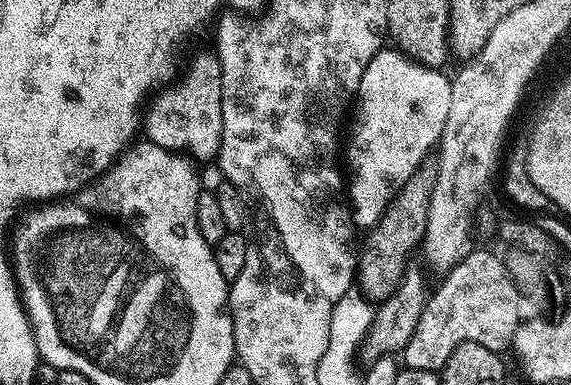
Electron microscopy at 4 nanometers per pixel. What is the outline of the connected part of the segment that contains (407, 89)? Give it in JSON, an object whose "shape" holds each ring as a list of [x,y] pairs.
{"shape":[[[386,46],[382,51],[376,53],[372,62],[364,70],[364,78],[360,78],[360,86],[356,97],[356,108],[358,104],[358,113],[354,116],[354,125],[350,128],[350,141],[345,141],[344,156],[346,152],[346,164],[350,167],[350,176],[348,172],[348,204],[352,209],[352,220],[359,229],[370,230],[374,225],[382,220],[385,212],[390,210],[390,204],[396,199],[402,187],[418,173],[422,163],[435,151],[436,145],[441,141],[444,122],[448,122],[448,106],[452,106],[452,86],[450,85],[451,77],[445,76],[445,71],[430,68],[427,64],[419,64],[412,56],[407,56],[404,52],[399,52],[397,47]]]}

